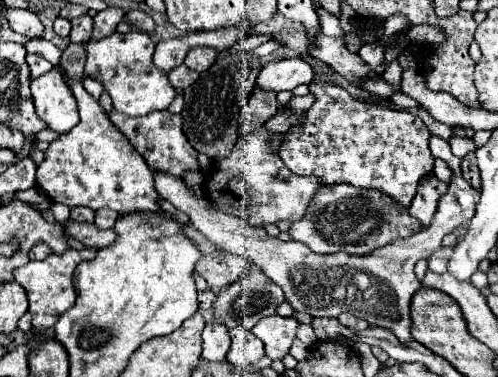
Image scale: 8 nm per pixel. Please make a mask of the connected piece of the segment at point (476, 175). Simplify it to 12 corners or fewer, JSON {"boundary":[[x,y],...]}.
{"boundary":[[476,154],[462,158],[462,176],[468,184],[480,190],[480,170]]}

